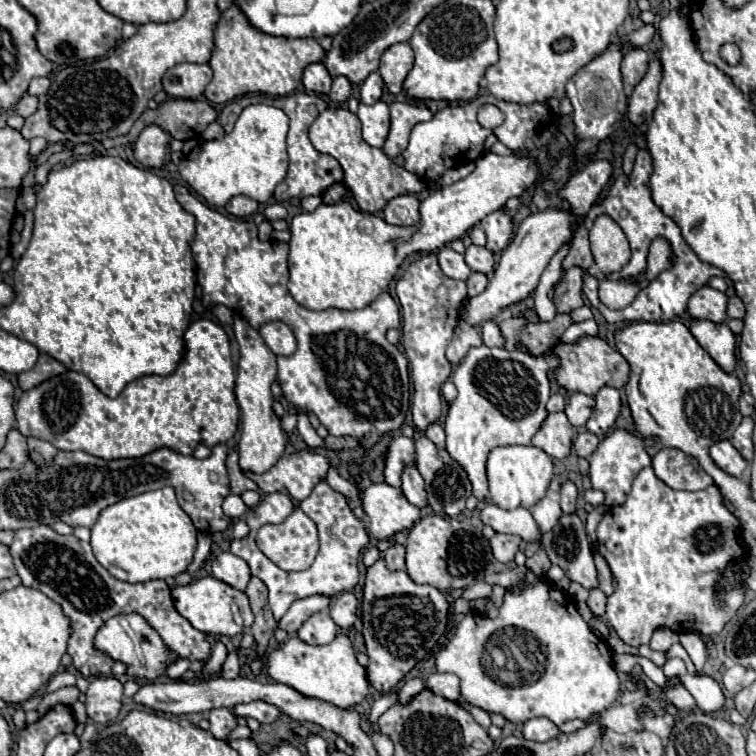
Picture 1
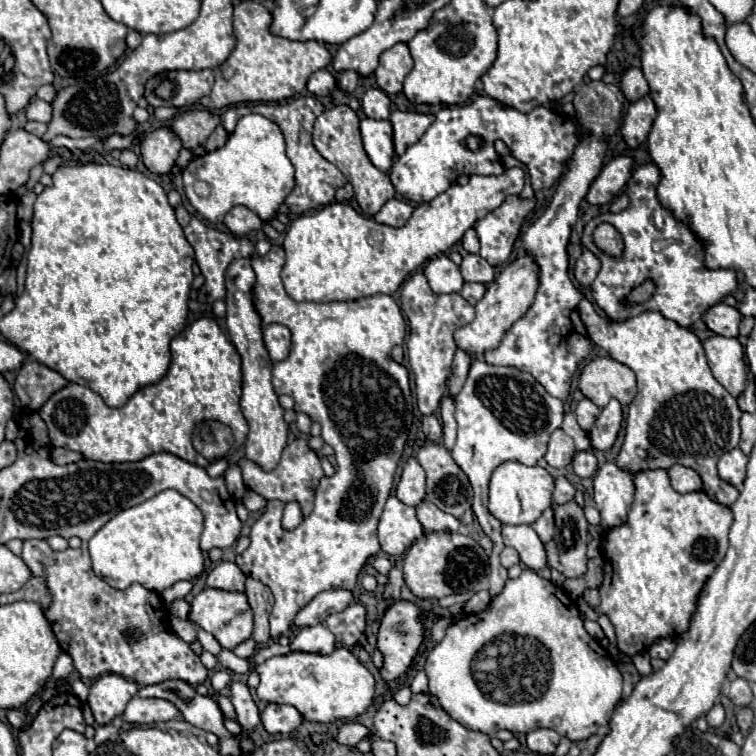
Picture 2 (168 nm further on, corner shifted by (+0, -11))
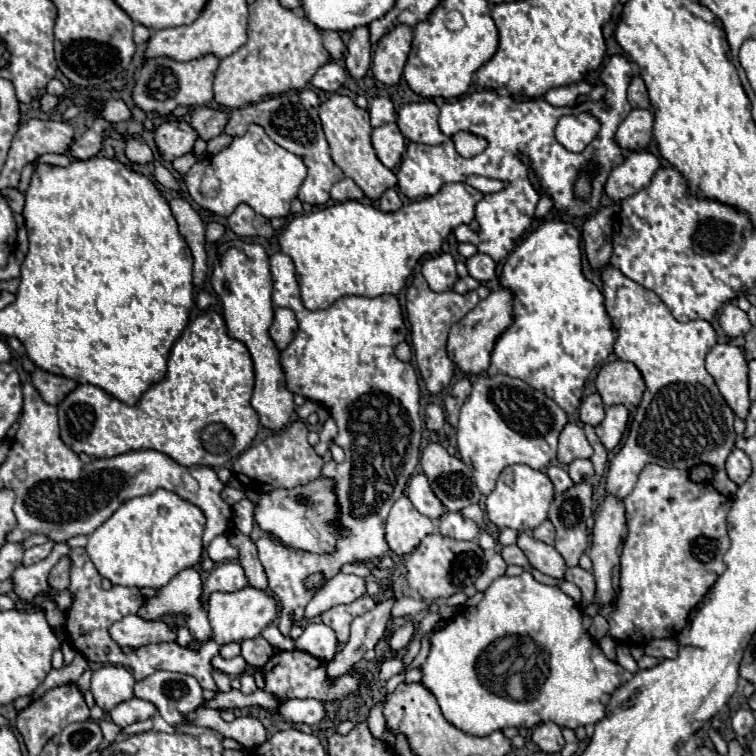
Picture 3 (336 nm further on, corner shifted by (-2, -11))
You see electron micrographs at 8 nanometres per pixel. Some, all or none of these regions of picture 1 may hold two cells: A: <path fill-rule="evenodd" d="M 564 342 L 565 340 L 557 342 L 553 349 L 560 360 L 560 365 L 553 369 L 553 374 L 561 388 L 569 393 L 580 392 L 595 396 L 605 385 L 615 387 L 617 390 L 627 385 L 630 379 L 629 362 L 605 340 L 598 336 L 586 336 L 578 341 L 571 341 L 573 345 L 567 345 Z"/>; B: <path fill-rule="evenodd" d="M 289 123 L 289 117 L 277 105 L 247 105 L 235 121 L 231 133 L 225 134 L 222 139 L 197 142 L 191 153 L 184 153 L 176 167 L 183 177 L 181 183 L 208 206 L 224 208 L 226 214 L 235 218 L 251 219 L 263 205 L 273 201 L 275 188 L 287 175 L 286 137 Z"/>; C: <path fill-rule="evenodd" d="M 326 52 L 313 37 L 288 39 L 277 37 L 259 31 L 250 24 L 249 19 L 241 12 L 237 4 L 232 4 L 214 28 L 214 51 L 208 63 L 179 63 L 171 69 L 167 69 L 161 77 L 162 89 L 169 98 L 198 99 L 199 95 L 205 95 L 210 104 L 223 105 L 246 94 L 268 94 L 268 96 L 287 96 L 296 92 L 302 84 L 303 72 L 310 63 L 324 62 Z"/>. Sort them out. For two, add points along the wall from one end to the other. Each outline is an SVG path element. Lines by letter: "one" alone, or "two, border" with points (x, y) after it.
A: one
B: two, border (261, 206), (253, 198), (245, 194), (237, 194), (224, 207)
C: two, border (208, 63), (212, 76), (204, 87), (204, 92)

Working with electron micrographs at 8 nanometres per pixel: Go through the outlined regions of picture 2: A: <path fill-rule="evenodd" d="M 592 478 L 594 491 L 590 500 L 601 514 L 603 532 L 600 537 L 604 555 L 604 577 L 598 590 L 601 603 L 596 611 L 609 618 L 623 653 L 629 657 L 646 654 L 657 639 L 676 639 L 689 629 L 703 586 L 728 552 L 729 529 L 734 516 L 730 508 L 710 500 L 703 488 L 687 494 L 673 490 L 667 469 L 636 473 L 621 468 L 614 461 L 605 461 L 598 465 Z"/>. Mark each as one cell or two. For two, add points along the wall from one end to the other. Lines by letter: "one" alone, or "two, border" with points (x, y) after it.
A: two, border (636, 473), (633, 479), (634, 495), (627, 516), (619, 525), (603, 531)

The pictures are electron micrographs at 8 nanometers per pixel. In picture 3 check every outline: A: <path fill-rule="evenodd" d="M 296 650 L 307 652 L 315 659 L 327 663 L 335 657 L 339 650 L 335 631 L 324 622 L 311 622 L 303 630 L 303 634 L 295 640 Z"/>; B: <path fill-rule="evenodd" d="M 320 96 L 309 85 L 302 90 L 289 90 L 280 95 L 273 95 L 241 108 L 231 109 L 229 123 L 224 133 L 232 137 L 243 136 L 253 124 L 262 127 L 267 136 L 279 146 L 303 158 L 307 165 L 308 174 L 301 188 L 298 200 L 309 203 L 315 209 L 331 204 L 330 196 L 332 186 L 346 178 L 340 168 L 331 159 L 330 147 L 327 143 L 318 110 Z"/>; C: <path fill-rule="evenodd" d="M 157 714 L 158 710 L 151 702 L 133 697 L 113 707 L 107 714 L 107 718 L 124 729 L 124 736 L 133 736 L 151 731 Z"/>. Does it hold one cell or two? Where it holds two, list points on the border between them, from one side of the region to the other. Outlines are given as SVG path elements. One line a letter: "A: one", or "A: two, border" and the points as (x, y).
A: one
B: one
C: two, border (154, 718), (152, 716), (147, 719), (134, 721), (123, 728)

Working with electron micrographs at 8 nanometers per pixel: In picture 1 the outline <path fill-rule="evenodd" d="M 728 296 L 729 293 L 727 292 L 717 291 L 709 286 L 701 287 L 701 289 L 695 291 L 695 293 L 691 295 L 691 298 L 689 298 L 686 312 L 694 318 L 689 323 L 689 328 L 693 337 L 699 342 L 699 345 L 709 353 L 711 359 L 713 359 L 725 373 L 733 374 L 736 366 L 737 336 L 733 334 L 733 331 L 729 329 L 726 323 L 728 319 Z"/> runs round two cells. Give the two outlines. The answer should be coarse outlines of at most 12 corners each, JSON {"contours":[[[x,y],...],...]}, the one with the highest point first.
{"contours":[[[701,287],[689,298],[686,312],[694,319],[723,323],[729,293]],[[693,319],[693,337],[733,374],[737,336],[726,322]]]}

